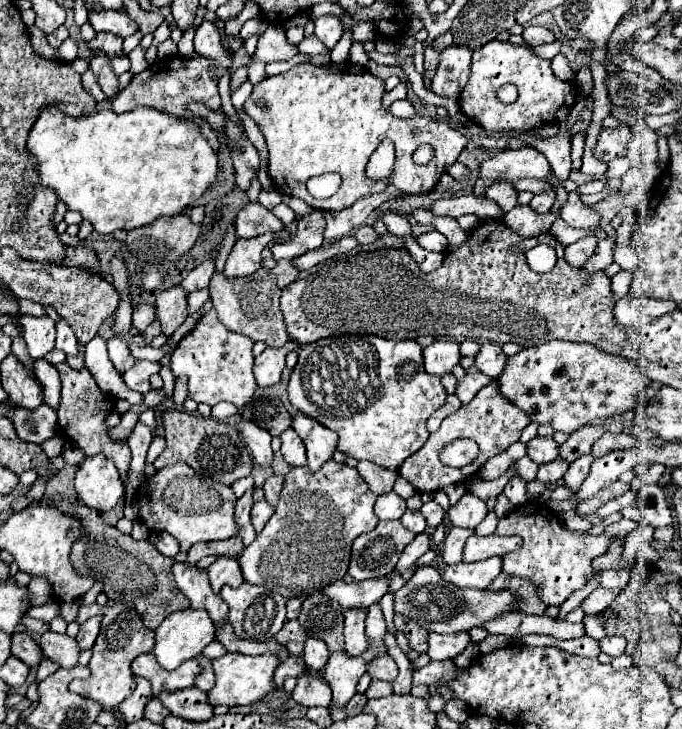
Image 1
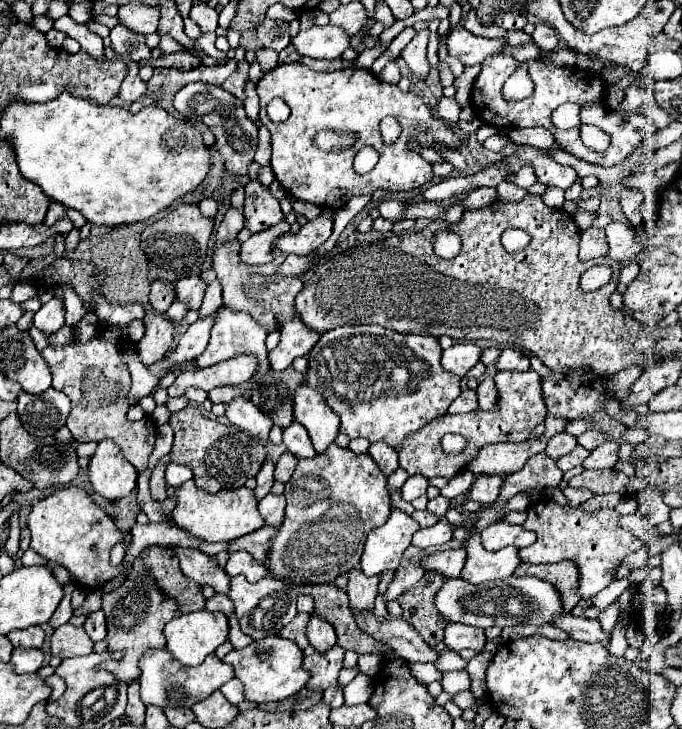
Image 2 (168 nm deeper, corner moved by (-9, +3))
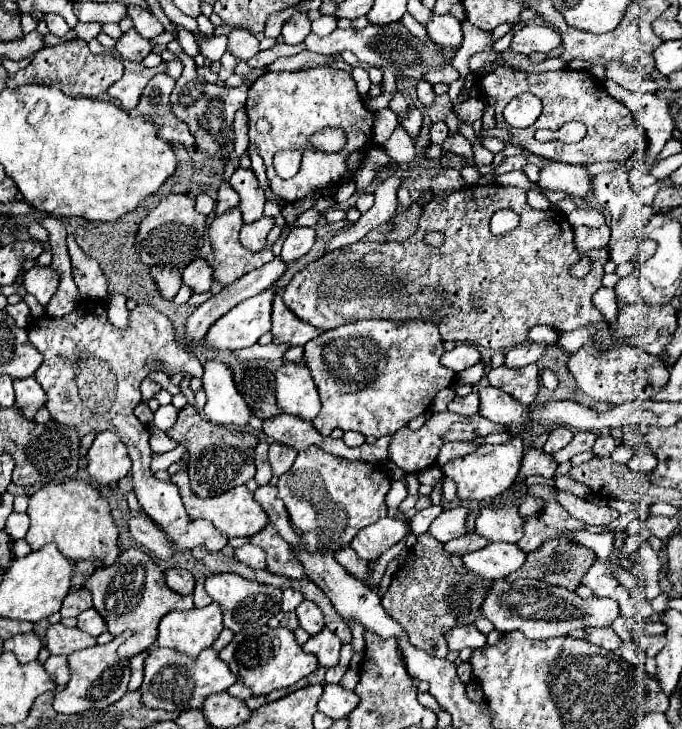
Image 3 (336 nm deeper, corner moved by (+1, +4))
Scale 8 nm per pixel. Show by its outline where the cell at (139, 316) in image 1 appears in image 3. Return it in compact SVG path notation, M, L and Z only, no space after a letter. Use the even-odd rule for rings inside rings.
M152 266L152 278L166 300L172 300L182 286L182 272L176 266Z

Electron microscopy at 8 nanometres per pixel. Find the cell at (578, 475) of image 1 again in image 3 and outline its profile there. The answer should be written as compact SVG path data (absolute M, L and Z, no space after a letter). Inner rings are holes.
M598 436L592 452L594 452L596 456L606 456L606 454L612 454L618 444L620 444L620 440L614 438L614 436Z

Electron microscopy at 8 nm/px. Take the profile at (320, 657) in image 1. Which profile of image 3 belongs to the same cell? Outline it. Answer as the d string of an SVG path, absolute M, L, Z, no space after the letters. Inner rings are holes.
M304 600L298 608L296 608L296 614L298 614L298 620L300 620L300 626L310 634L318 634L322 628L324 628L324 616L322 616L322 610L310 602L310 600Z

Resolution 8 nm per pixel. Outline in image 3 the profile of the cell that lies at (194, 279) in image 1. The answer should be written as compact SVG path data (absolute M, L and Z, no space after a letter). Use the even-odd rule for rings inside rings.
M222 182L218 188L218 198L216 198L216 214L230 210L238 204L238 194L232 190L232 186L228 182Z

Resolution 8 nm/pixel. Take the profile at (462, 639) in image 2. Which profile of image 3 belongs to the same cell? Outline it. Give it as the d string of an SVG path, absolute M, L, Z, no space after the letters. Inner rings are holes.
M474 624L456 626L446 632L446 642L448 642L448 648L456 650L456 652L460 652L462 648L476 650L486 644L486 634L482 634Z

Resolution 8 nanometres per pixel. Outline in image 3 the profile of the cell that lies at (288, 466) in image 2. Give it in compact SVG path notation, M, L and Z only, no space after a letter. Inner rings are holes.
M278 442L270 444L270 452L268 452L268 460L270 460L270 466L272 466L272 472L276 476L282 476L292 464L294 464L294 458L296 458L296 450L288 448L288 446L280 446Z

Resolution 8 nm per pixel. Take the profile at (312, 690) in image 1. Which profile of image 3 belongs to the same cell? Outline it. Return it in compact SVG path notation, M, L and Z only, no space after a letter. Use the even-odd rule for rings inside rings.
M324 628L320 634L314 634L308 638L308 642L302 646L304 652L316 654L320 666L332 668L338 664L338 654L340 654L340 638L332 634L328 628Z

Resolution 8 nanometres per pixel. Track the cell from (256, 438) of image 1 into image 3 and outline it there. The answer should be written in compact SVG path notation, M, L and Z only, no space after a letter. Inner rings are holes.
M204 360L202 368L202 382L208 398L204 406L206 418L220 426L246 426L250 408L238 394L230 368L222 360Z

